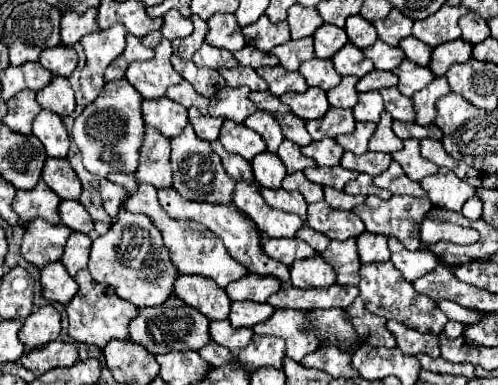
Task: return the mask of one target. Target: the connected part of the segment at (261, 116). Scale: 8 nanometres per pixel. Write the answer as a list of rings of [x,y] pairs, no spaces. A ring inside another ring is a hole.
[[[257,111],[251,117],[247,117],[243,123],[263,137],[263,141],[267,143],[267,151],[277,153],[277,149],[283,141],[283,133],[281,133],[281,127],[279,127],[279,123],[275,121],[275,117],[271,113]]]

